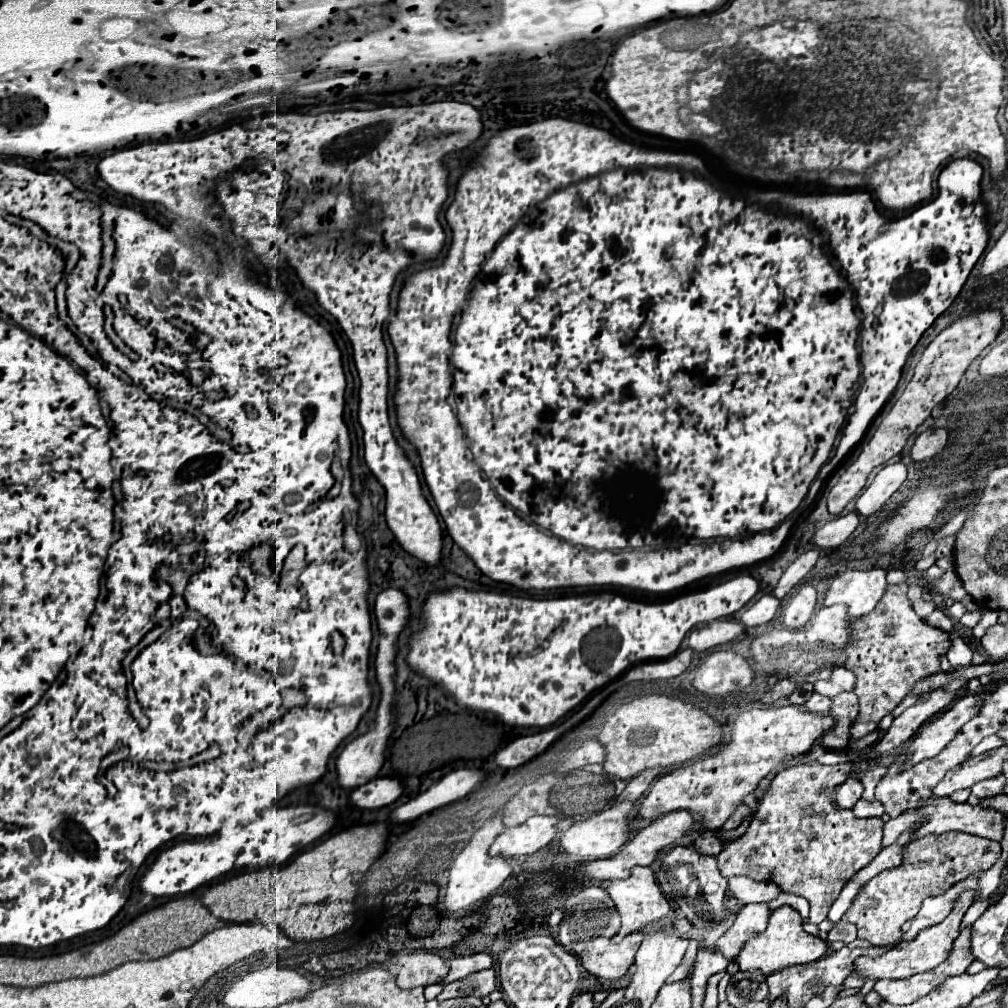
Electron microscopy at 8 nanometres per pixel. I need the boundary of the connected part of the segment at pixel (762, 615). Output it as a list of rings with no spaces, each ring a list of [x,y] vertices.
[[[762,595],[754,605],[750,605],[744,613],[742,613],[742,623],[746,627],[756,627],[756,625],[764,625],[768,621],[772,621],[772,617],[776,615],[780,607],[780,599],[776,599],[774,595]]]

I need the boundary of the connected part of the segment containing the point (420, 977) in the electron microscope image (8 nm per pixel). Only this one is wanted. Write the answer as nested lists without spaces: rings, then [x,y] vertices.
[[[430,951],[410,953],[402,955],[396,963],[396,977],[398,987],[402,989],[414,989],[414,987],[426,987],[432,983],[438,983],[448,975],[448,963]]]

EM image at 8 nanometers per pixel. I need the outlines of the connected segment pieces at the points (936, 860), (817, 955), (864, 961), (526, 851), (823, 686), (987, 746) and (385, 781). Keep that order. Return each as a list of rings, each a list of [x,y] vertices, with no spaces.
[[[944,833],[912,839],[906,847],[902,865],[882,871],[870,879],[854,897],[842,921],[858,927],[858,939],[866,939],[872,945],[888,945],[902,935],[902,925],[920,911],[920,905],[926,897],[942,895],[958,881],[968,879],[974,873],[988,871],[998,859],[1000,843],[968,833]]]
[[[784,905],[776,911],[772,911],[768,929],[748,941],[748,945],[738,953],[736,963],[740,965],[740,971],[748,971],[748,973],[762,971],[764,975],[770,975],[770,973],[776,973],[790,965],[814,963],[814,961],[822,959],[826,955],[826,951],[828,951],[828,943],[816,935],[806,933],[802,927],[800,913],[796,909]]]
[[[962,891],[954,899],[954,907],[952,907],[950,915],[942,923],[924,929],[914,941],[908,941],[906,947],[898,945],[898,947],[886,951],[884,955],[880,955],[876,959],[872,959],[872,957],[860,957],[856,973],[860,973],[864,979],[906,979],[906,977],[912,977],[916,973],[924,973],[924,971],[930,971],[930,969],[938,967],[942,961],[948,959],[948,955],[952,951],[952,945],[954,945],[956,937],[960,935],[962,917],[968,911],[968,907],[972,905],[974,895],[976,895],[976,891]]]
[[[530,817],[518,827],[508,827],[490,847],[490,855],[502,857],[520,857],[532,855],[556,839],[558,817]]]
[[[836,667],[832,671],[830,679],[814,683],[814,691],[832,699],[832,697],[836,697],[836,695],[840,695],[844,691],[852,691],[854,683],[856,683],[856,675],[852,671],[848,671],[846,667]]]
[[[990,735],[990,737],[986,737],[980,745],[976,745],[974,747],[974,751],[972,751],[972,755],[980,755],[982,751],[992,751],[992,749],[998,749],[998,747],[1002,747],[1002,739],[998,737],[998,735]]]
[[[376,777],[358,789],[352,791],[350,799],[354,805],[362,809],[378,809],[392,805],[396,799],[400,799],[404,787],[398,783],[398,779],[388,779],[388,777]]]

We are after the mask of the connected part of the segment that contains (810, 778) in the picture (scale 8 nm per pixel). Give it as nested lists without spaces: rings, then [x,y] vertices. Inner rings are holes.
[[[802,763],[780,771],[772,779],[744,837],[726,845],[716,857],[722,877],[746,875],[754,881],[776,883],[782,893],[808,899],[808,921],[820,925],[844,883],[866,867],[882,849],[884,821],[880,817],[858,819],[850,809],[840,809],[836,805],[834,789],[842,785],[846,777],[850,777],[850,763],[832,767]]]

